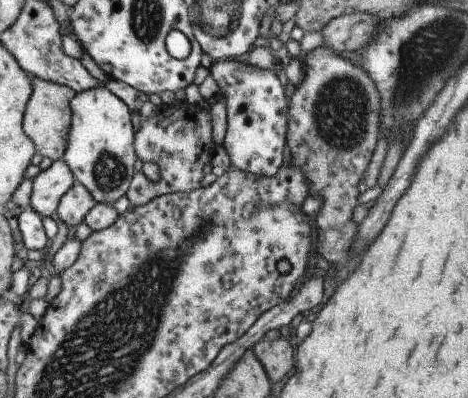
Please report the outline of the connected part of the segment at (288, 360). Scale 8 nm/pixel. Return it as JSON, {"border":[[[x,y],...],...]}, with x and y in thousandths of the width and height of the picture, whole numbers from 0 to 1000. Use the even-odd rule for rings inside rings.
{"border":[[[594,847],[585,857],[577,852],[560,852],[543,867],[543,887],[556,902],[556,912],[564,917],[577,957],[598,957],[611,947],[611,937],[624,927],[624,902],[628,902],[628,877],[624,867]]]}

